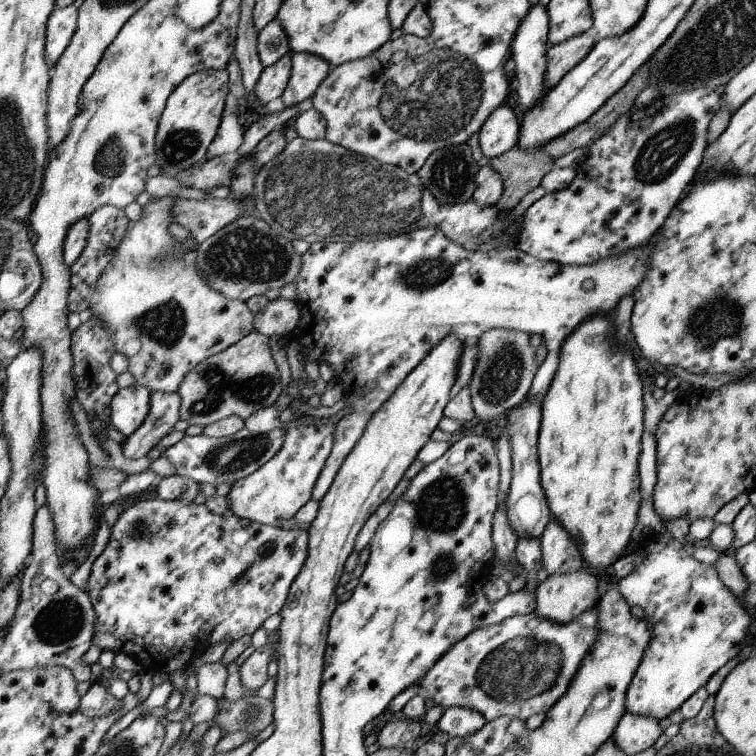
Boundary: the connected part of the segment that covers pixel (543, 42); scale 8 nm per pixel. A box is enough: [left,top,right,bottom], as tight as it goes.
[511,1,550,109]

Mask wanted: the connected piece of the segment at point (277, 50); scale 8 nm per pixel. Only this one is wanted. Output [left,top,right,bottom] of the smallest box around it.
[257,21,292,68]

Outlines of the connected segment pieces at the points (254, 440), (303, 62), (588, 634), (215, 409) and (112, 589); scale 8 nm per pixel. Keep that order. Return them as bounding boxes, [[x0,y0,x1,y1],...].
[[161,427,285,484],[281,52,331,106],[419,603,597,722],[177,332,283,428],[82,497,309,675]]

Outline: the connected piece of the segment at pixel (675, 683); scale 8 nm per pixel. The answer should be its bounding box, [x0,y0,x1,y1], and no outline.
[616,532,750,721]

